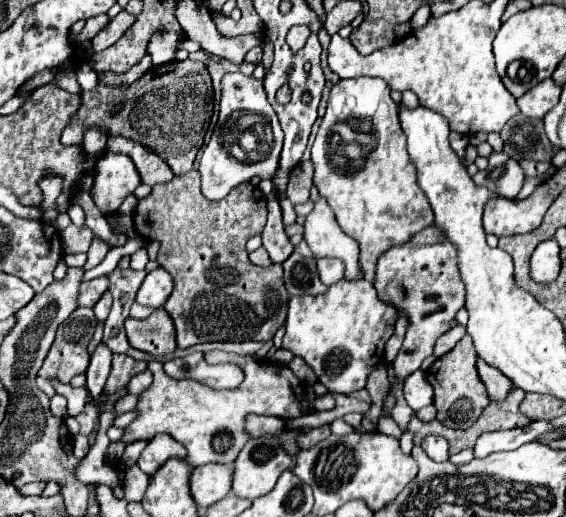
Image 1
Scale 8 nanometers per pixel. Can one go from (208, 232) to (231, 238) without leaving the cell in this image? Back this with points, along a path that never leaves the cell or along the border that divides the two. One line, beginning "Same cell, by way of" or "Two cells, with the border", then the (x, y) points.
Same cell, by way of (219, 239)

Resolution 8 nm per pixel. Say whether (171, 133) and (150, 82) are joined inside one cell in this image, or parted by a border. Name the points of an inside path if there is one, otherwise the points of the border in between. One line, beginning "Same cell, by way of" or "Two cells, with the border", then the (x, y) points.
Same cell, by way of (161, 108)

